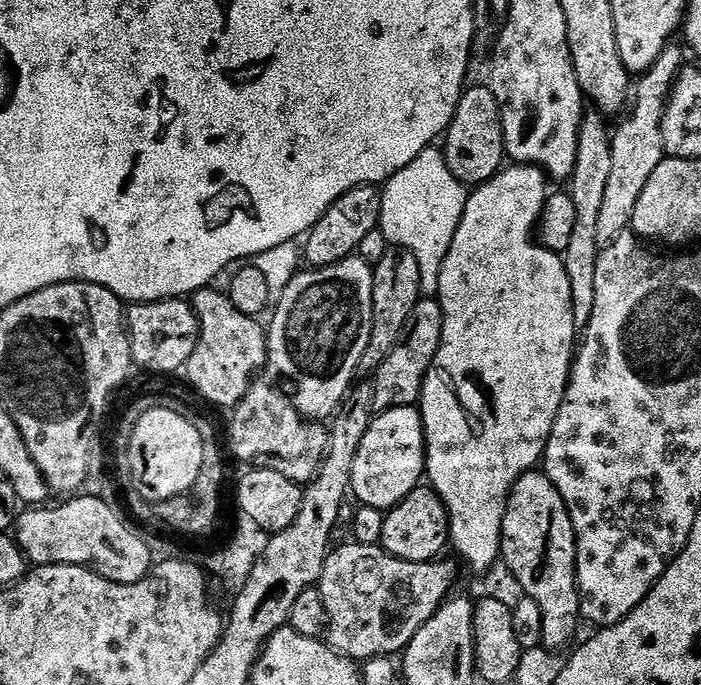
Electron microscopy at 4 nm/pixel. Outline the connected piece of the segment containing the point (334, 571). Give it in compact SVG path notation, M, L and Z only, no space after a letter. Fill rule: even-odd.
M347 543L329 551L320 575L318 587L328 615L327 643L340 655L357 662L376 657L391 657L394 652L403 653L414 634L418 634L418 630L422 630L422 626L426 626L426 622L430 622L430 618L434 618L444 601L449 599L451 592L448 591L456 584L455 566L444 559L426 564L406 562L385 552L380 544Z

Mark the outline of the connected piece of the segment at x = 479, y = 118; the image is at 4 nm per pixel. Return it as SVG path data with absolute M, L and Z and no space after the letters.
M465 87L454 118L442 140L442 151L454 178L458 178L465 186L479 186L494 179L497 172L506 164L504 150L504 130L498 98L494 98L491 87Z

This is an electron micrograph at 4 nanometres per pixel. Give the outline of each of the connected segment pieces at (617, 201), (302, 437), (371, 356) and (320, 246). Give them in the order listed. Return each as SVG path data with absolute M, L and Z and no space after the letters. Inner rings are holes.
M669 46L660 55L658 62L654 62L652 69L635 81L634 95L623 117L625 120L611 133L614 162L610 165L610 179L598 217L598 238L602 242L618 238L631 229L634 206L638 206L638 198L642 198L642 190L646 190L650 174L654 174L654 170L658 170L658 166L666 158L662 146L662 118L681 67L679 50L676 46Z
M253 383L251 390L231 409L232 425L228 428L228 436L232 439L232 452L242 463L248 464L244 466L278 470L278 474L290 478L295 484L307 486L318 474L324 455L328 452L329 429L323 423L305 420L303 414L294 407L291 399L279 387L271 388L268 384L260 383Z
M389 247L382 260L373 267L372 281L372 333L366 346L366 354L362 354L360 363L360 372L364 374L375 374L382 362L390 358L390 354L404 336L404 327L414 306L422 299L418 258L414 258L414 254L410 254L410 250L405 248Z
M363 184L338 198L315 226L308 231L302 244L302 256L312 268L325 268L342 262L347 256L355 256L366 236L379 229L382 214L381 189L375 184Z

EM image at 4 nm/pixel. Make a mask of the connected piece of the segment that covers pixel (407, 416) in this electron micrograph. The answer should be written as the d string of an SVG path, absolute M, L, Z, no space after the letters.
M415 405L392 407L377 413L367 428L355 455L350 490L361 507L372 506L387 512L419 487L426 469L424 423L419 409Z

